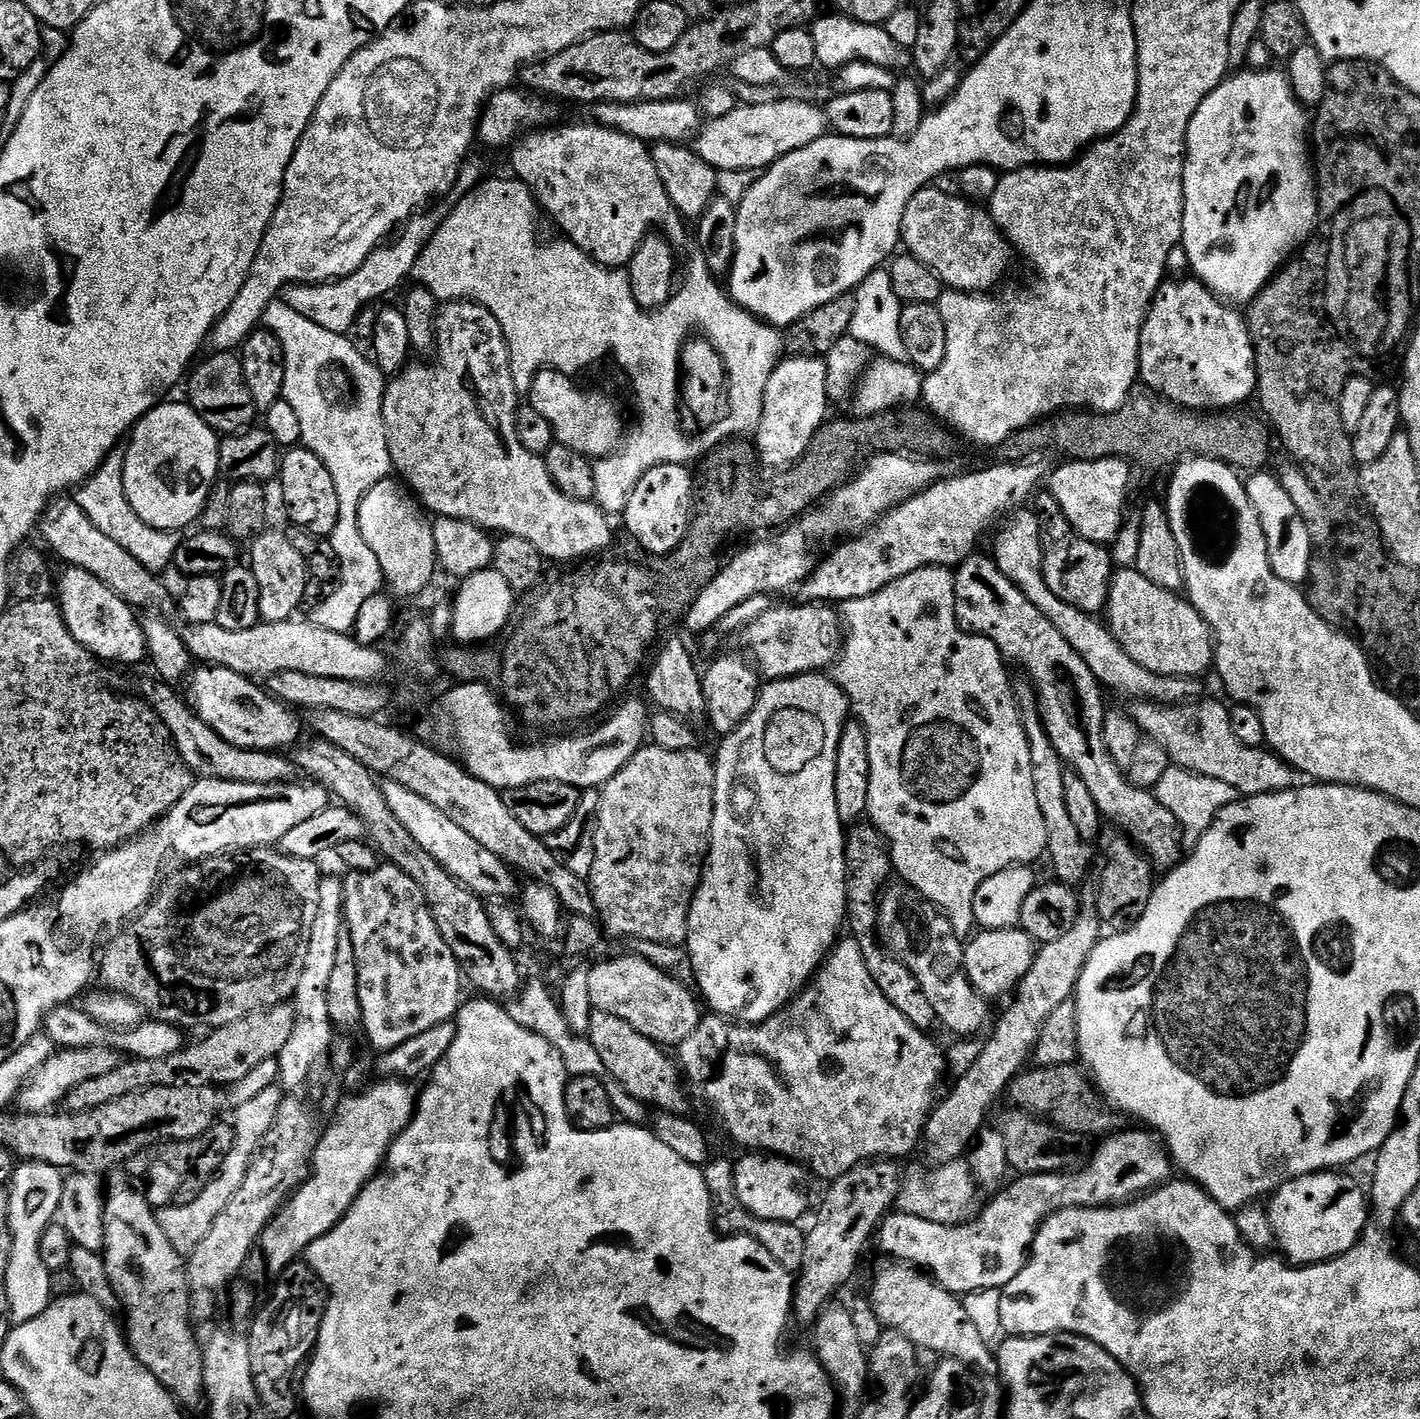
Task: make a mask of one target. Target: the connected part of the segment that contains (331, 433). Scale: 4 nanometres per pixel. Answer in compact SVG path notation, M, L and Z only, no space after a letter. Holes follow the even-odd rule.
M282 299L270 302L264 311L262 324L278 338L278 342L282 342L282 354L286 358L282 398L290 402L302 426L300 444L326 462L326 470L330 470L330 478L334 478L334 486L338 486L338 526L334 526L330 539L336 555L339 580L322 603L311 609L310 619L326 630L351 633L361 607L368 598L380 594L386 584L378 557L367 546L359 529L359 506L372 486L391 477L394 472L386 442L386 422L382 418L382 402L386 398L388 380L375 362L365 353L365 357L360 353L361 345L355 339L347 340L349 337L345 333L325 330L310 322L310 318L290 310ZM331 364L345 368L356 379L356 401L345 408L340 404L331 404L324 393L324 368Z

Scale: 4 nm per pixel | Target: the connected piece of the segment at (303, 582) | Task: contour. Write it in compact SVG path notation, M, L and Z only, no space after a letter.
M264 531L251 541L252 561L250 567L254 578L258 578L258 608L263 623L286 622L297 615L308 592L308 561L298 550L294 550L290 538L283 532Z

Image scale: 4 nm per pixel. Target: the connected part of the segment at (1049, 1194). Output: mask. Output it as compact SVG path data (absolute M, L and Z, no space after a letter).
M1121 1130L1103 1137L1097 1143L1100 1145L1097 1146L1096 1153L1093 1154L1092 1161L1088 1165L1085 1163L1075 1170L1063 1172L1017 1175L1013 1184L1005 1183L993 1195L997 1196L989 1202L980 1216L976 1218L974 1216L963 1224L926 1222L926 1218L911 1216L899 1210L893 1211L880 1221L874 1244L877 1244L893 1261L913 1265L931 1274L936 1283L942 1285L946 1291L954 1293L955 1296L963 1298L975 1292L996 1288L1002 1290L1010 1282L1014 1282L1014 1278L1018 1278L1018 1274L1022 1274L1022 1270L1028 1265L1036 1230L1044 1223L1046 1217L1053 1216L1066 1208L1102 1208L1123 1204L1173 1179L1174 1165L1164 1141L1151 1130L1128 1131Z

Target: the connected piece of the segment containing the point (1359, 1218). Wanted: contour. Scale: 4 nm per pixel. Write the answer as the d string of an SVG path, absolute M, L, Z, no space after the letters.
M1340 1170L1312 1172L1309 1176L1298 1176L1287 1180L1281 1188L1271 1193L1266 1207L1270 1226L1274 1230L1275 1247L1281 1248L1279 1251L1293 1265L1322 1264L1325 1260L1333 1260L1335 1256L1340 1256L1354 1247L1357 1240L1363 1236L1370 1220L1370 1200L1365 1189L1364 1192L1360 1189L1359 1182L1352 1176L1343 1176L1344 1174Z

